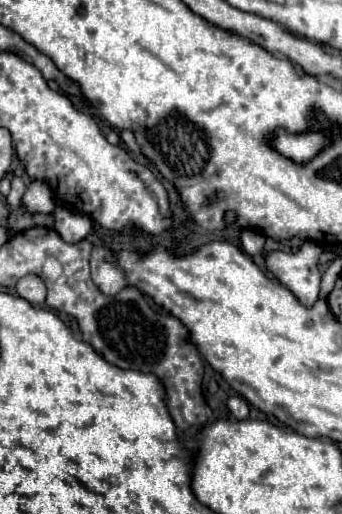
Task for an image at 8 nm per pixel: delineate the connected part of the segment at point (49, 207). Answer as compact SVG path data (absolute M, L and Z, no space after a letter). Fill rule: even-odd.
M30 181L22 203L30 209L30 211L38 211L38 213L52 213L54 211L54 197L50 191L50 185L46 181Z

